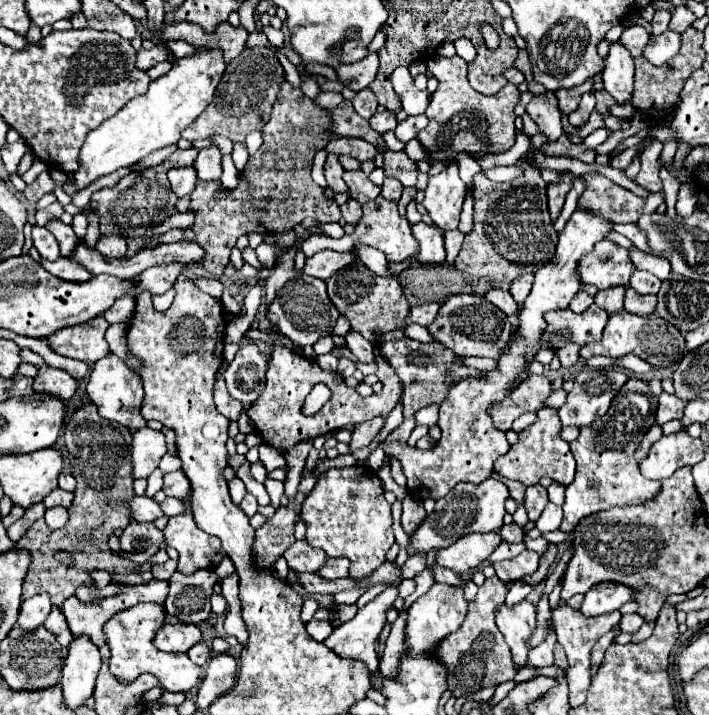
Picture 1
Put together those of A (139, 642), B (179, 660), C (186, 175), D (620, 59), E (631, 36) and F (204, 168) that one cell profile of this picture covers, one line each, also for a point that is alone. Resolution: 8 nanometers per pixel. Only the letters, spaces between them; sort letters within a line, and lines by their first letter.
A B
C
D
E
F

